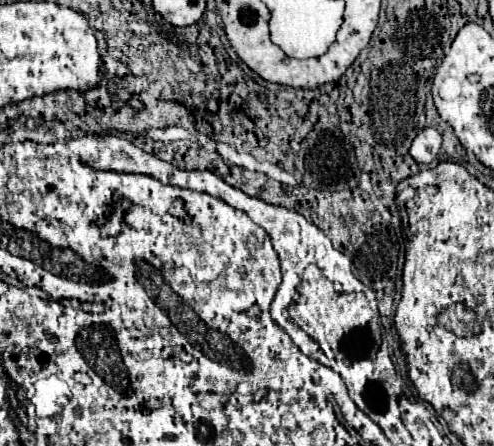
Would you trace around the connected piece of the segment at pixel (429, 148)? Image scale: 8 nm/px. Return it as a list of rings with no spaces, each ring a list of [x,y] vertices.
[[[425,128],[425,130],[421,130],[421,132],[415,136],[415,140],[413,140],[411,148],[409,148],[409,154],[411,154],[411,158],[413,158],[415,162],[429,164],[429,162],[437,156],[439,146],[441,146],[441,136],[439,136],[439,132],[433,130],[433,128]]]

